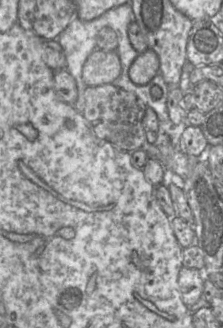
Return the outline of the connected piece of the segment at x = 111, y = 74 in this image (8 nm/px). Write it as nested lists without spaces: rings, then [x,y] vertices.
[[[96,48],[83,65],[82,80],[87,86],[111,84],[121,72],[121,62],[116,51]]]

